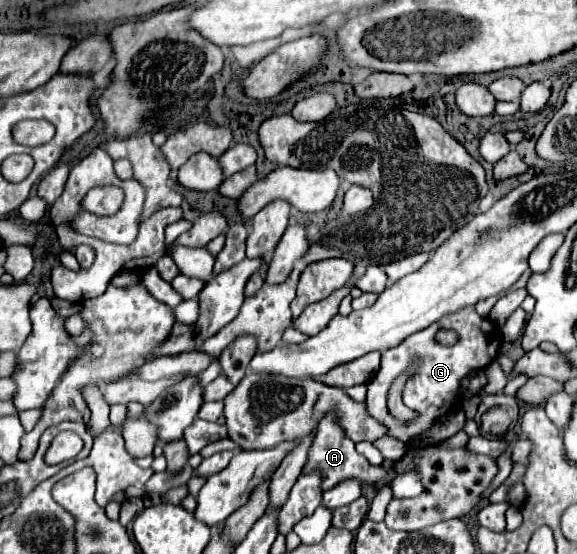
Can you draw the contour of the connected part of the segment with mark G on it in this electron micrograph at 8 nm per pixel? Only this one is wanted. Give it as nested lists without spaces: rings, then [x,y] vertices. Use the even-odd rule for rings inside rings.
[[[465,308],[459,310],[457,314],[445,316],[441,322],[435,322],[433,326],[405,338],[401,346],[395,346],[393,350],[385,350],[381,354],[381,368],[369,382],[369,392],[367,392],[367,410],[373,418],[377,418],[381,424],[389,428],[389,436],[395,436],[403,442],[411,442],[417,438],[421,432],[425,432],[433,422],[449,410],[455,410],[459,406],[459,384],[461,380],[473,372],[473,370],[483,370],[487,364],[491,364],[499,352],[501,346],[501,332],[497,326],[493,326],[487,318],[481,318],[475,308]],[[439,328],[455,328],[459,332],[459,342],[455,346],[441,346],[435,342],[435,332]],[[409,368],[415,368],[413,374],[409,376],[405,388],[403,388],[403,404],[411,408],[413,412],[419,414],[411,424],[403,424],[397,418],[391,416],[387,408],[387,392],[393,384],[393,380],[401,374],[407,372]]]

